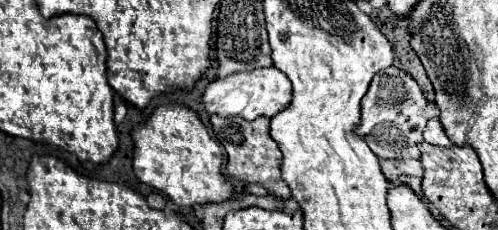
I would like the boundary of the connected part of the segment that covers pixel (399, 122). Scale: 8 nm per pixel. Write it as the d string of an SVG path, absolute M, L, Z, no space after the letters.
M380 71L372 79L368 93L362 97L362 121L356 133L368 143L368 147L384 159L420 159L418 145L422 143L422 129L426 127L426 97L418 83L406 73Z

